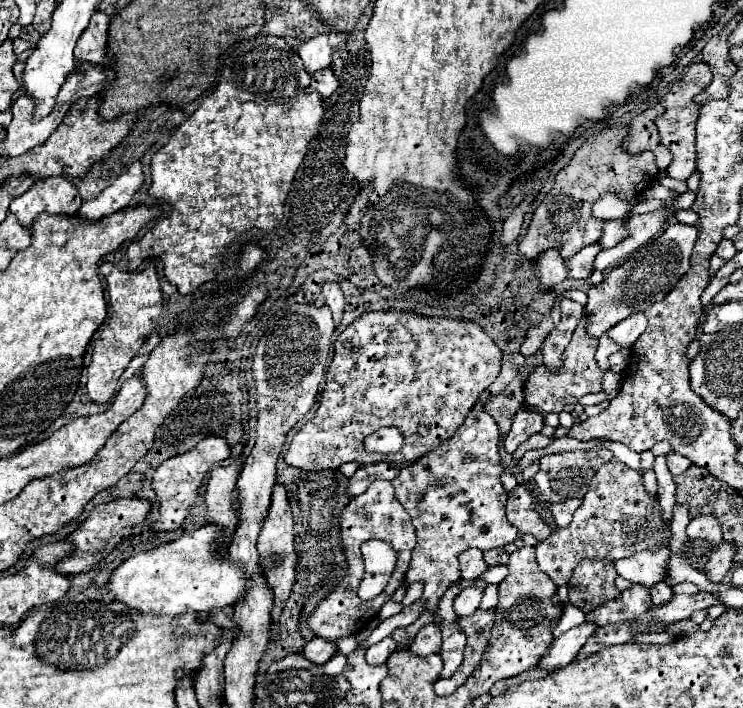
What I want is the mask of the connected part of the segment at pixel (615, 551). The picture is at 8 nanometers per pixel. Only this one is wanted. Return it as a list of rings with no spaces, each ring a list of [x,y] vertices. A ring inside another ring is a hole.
[[[611,459],[591,479],[589,491],[585,493],[581,507],[575,511],[571,525],[565,527],[565,529],[555,529],[547,537],[547,541],[537,543],[537,563],[539,563],[539,569],[543,573],[547,573],[557,585],[567,585],[575,563],[579,563],[585,557],[587,559],[611,559],[611,561],[617,561],[617,559],[629,557],[629,555],[633,555],[637,551],[653,549],[663,539],[669,541],[669,537],[671,537],[671,531],[663,529],[661,509],[659,509],[659,505],[653,505],[653,499],[647,495],[641,475],[637,471],[633,471],[631,467],[627,467],[625,463],[621,463],[617,459]]]

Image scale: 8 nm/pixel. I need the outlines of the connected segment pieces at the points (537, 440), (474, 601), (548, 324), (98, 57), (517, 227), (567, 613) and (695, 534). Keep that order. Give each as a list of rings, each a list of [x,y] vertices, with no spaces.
[[[537,433],[537,435],[531,435],[519,449],[517,449],[517,453],[513,455],[513,459],[515,461],[519,461],[521,457],[523,457],[523,453],[525,451],[529,451],[529,449],[541,449],[541,447],[547,447],[547,445],[551,445],[553,443],[553,437],[545,437],[545,435],[541,435],[541,433]]]
[[[467,587],[463,589],[455,601],[453,601],[453,609],[459,617],[463,615],[471,615],[475,609],[479,609],[479,603],[481,603],[481,597],[483,597],[483,589],[479,587]]]
[[[557,297],[557,303],[553,307],[551,317],[547,317],[545,321],[541,321],[541,325],[537,325],[537,327],[533,327],[533,329],[527,331],[527,335],[525,335],[523,343],[521,343],[521,355],[523,357],[529,357],[529,355],[537,353],[539,347],[543,345],[545,337],[551,333],[551,329],[557,327],[557,323],[561,319],[561,315],[559,315],[559,301],[561,301],[561,297]]]
[[[95,11],[91,17],[91,23],[81,33],[77,47],[75,47],[75,59],[77,61],[89,61],[93,65],[105,65],[107,63],[107,27],[111,17],[103,11]]]
[[[525,199],[523,205],[519,205],[505,221],[503,221],[503,231],[501,231],[501,245],[509,245],[513,243],[519,233],[521,233],[521,225],[523,225],[523,215],[529,211],[533,199]]]
[[[565,605],[563,607],[563,615],[561,615],[561,619],[559,619],[559,623],[557,623],[557,627],[555,627],[555,637],[559,637],[559,635],[563,635],[567,629],[571,629],[571,627],[577,627],[579,623],[583,623],[585,621],[585,613],[581,611],[581,609],[577,609],[575,605]]]
[[[711,515],[691,519],[691,523],[687,527],[687,535],[689,535],[689,541],[691,539],[693,541],[707,541],[707,543],[711,543],[713,549],[723,541],[721,527],[719,527],[719,523],[715,523],[715,519],[711,519]]]

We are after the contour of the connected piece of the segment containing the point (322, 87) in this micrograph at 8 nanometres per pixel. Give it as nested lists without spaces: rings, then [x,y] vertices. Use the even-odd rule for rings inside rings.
[[[321,69],[321,71],[315,71],[311,75],[311,85],[307,87],[309,91],[317,91],[319,95],[323,97],[329,97],[335,89],[337,89],[337,79],[333,75],[333,69]]]

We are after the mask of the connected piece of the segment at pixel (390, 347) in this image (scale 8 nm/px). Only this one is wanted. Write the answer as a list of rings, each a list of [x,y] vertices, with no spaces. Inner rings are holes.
[[[371,311],[371,313],[363,313],[361,317],[357,317],[351,325],[347,325],[347,329],[337,337],[335,341],[335,355],[333,355],[333,361],[327,369],[327,375],[325,375],[325,389],[321,393],[321,401],[319,401],[319,409],[315,413],[313,419],[309,419],[295,435],[293,435],[293,441],[285,453],[285,461],[291,465],[291,467],[297,467],[297,469],[303,469],[303,471],[323,471],[323,469],[339,469],[341,463],[349,463],[349,461],[355,461],[357,465],[369,465],[369,463],[379,463],[379,461],[385,461],[385,463],[413,463],[415,459],[421,459],[423,455],[427,455],[429,451],[437,449],[443,441],[451,439],[457,431],[457,427],[465,421],[469,409],[475,405],[477,397],[481,391],[485,391],[493,381],[495,377],[499,375],[501,371],[501,351],[497,347],[497,343],[473,321],[461,321],[461,319],[449,319],[449,317],[443,317],[443,319],[433,319],[433,317],[423,317],[423,315],[417,315],[413,311]],[[383,425],[393,425],[397,427],[403,437],[405,437],[405,445],[401,449],[401,453],[397,455],[377,455],[377,453],[363,453],[363,437],[375,433],[379,427]]]

